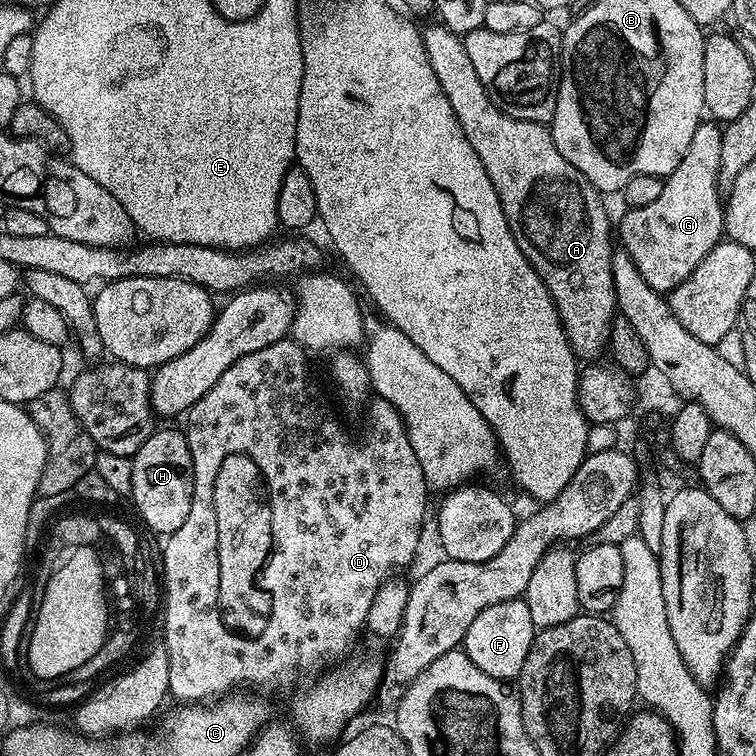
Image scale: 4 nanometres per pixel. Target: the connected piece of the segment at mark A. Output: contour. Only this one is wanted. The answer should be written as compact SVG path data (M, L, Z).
M441 22L425 27L423 33L426 58L430 58L430 66L442 86L442 94L450 98L454 118L458 118L470 146L474 146L474 154L482 158L482 166L486 166L486 174L490 174L490 182L494 182L494 190L498 190L498 202L502 202L510 234L514 234L518 250L526 254L530 266L538 278L542 278L546 290L551 294L573 352L580 358L599 357L596 355L609 347L612 321L617 315L612 277L614 224L608 221L608 212L600 201L603 200L601 193L577 168L570 166L562 154L558 154L558 146L554 146L549 125L514 118L493 102L478 74L474 74L474 66L459 35Z

